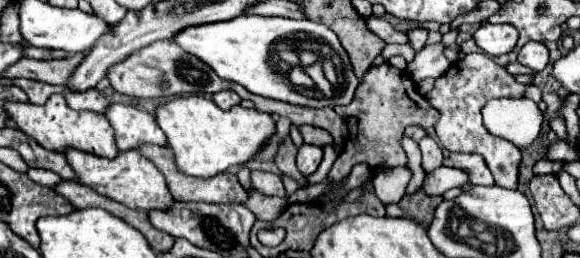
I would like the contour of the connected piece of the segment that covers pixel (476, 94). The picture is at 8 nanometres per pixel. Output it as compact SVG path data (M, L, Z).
M469 53L463 59L455 61L449 71L435 81L435 87L427 93L427 101L439 109L441 119L435 125L435 131L439 135L439 141L447 151L469 151L479 153L487 161L487 167L491 169L495 183L507 189L517 187L519 177L519 161L521 151L503 137L493 137L489 129L485 129L481 119L481 109L487 101L499 99L499 97L523 97L529 85L519 83L505 67L493 63L483 53Z

